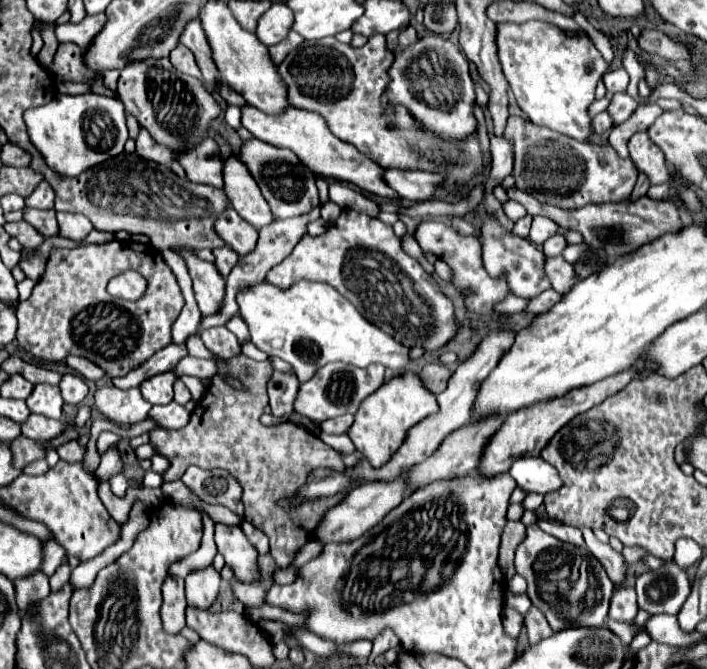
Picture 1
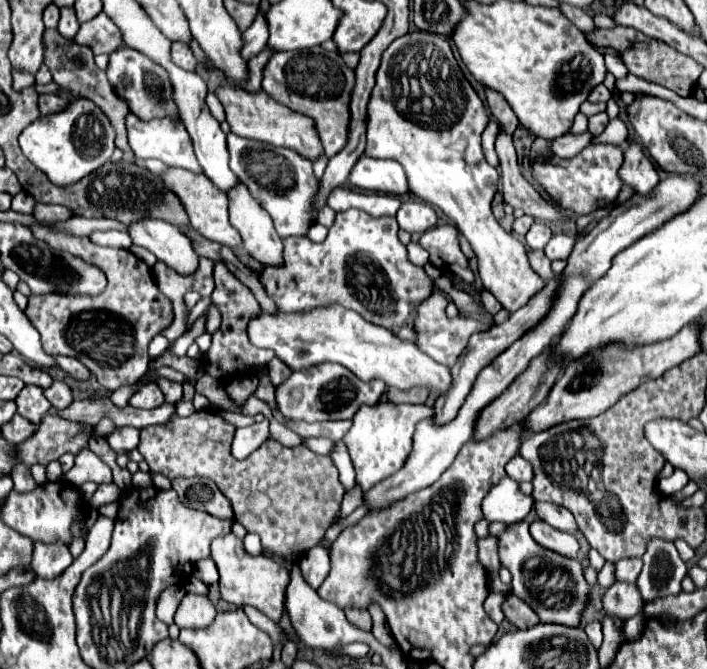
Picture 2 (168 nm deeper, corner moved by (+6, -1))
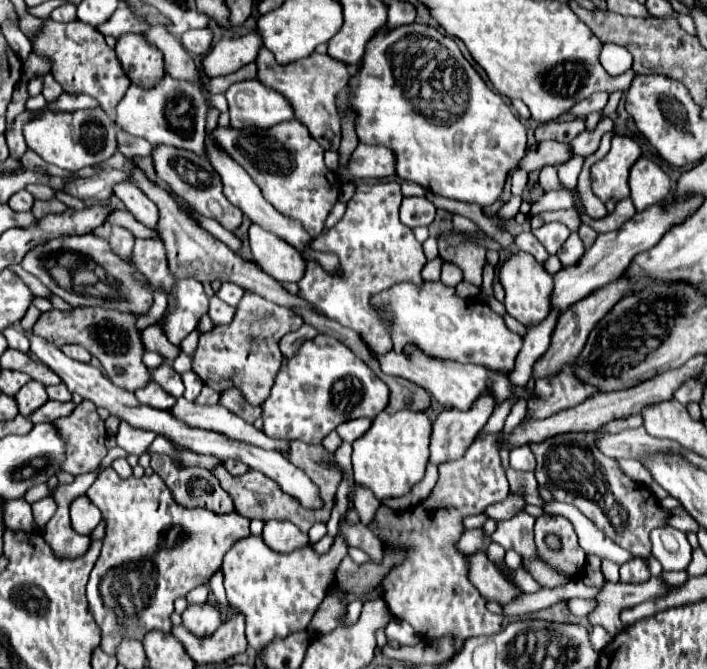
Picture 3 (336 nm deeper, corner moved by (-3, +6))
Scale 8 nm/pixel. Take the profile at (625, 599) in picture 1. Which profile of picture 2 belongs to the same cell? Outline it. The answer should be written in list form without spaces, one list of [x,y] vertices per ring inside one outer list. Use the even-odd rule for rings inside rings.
[[[615,581],[603,595],[603,609],[621,621],[639,615],[643,611],[643,603],[641,595],[637,595],[635,583]]]

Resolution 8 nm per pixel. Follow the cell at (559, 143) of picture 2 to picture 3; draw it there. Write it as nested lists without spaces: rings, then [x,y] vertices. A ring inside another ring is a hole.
[[[554,140],[540,142],[536,150],[526,152],[526,156],[518,162],[516,168],[522,168],[530,174],[532,170],[540,170],[546,164],[558,166],[558,164],[562,164],[570,158],[570,148],[568,146],[570,144],[560,144],[560,142],[554,142]]]

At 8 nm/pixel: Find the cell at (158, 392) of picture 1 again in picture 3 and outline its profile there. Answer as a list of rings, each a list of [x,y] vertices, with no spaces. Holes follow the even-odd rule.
[[[150,382],[144,388],[140,388],[136,392],[136,398],[142,404],[152,406],[152,408],[160,408],[160,410],[170,410],[176,404],[176,398],[170,396],[168,392],[162,392],[162,388],[158,388],[158,384],[154,384],[154,382]]]

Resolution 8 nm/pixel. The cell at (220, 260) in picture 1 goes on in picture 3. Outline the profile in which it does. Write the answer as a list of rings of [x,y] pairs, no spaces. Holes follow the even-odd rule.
[[[246,292],[238,304],[238,312],[232,324],[214,328],[212,332],[200,336],[198,350],[192,358],[192,372],[200,376],[204,386],[216,392],[236,388],[242,392],[248,404],[260,406],[262,400],[266,400],[270,394],[270,384],[274,384],[274,374],[278,374],[282,364],[278,340],[284,334],[298,330],[302,324],[304,320],[294,310],[270,304],[262,300],[262,296],[250,296],[250,292]]]

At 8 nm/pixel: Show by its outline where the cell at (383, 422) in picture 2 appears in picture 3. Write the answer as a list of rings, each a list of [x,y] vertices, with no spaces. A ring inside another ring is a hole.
[[[402,410],[396,414],[386,414],[374,418],[374,424],[362,440],[356,440],[352,452],[354,482],[372,490],[378,500],[406,496],[414,484],[424,478],[426,464],[430,458],[430,432],[432,424],[424,412]]]

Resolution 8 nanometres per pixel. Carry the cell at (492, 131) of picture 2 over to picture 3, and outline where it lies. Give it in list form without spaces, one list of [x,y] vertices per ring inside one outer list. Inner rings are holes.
[[[515,168],[511,173],[512,195],[521,196],[528,182],[528,173],[521,168]]]

